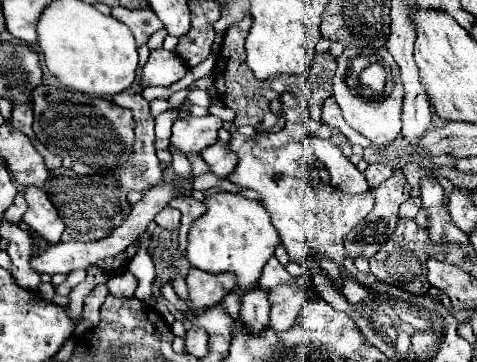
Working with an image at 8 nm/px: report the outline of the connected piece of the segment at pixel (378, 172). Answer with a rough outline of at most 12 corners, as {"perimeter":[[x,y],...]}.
{"perimeter":[[370,164],[366,170],[368,186],[386,182],[394,170],[384,164]]}

